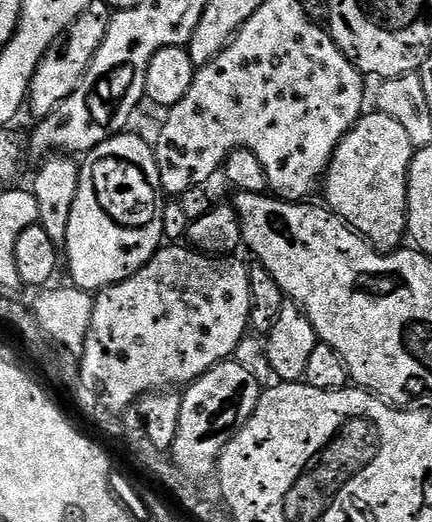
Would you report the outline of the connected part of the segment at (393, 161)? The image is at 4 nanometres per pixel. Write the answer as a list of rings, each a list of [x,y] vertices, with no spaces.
[[[367,113],[340,141],[327,166],[326,206],[384,253],[396,250],[407,235],[407,174],[412,154],[409,136],[398,121]]]

